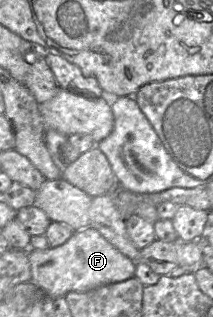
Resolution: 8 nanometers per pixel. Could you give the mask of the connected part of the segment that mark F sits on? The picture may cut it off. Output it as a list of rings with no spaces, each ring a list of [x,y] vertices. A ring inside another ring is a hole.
[[[94,227],[75,231],[62,245],[44,250],[28,249],[32,282],[51,298],[68,292],[87,292],[100,286],[125,281],[135,276],[136,262],[125,256]]]

